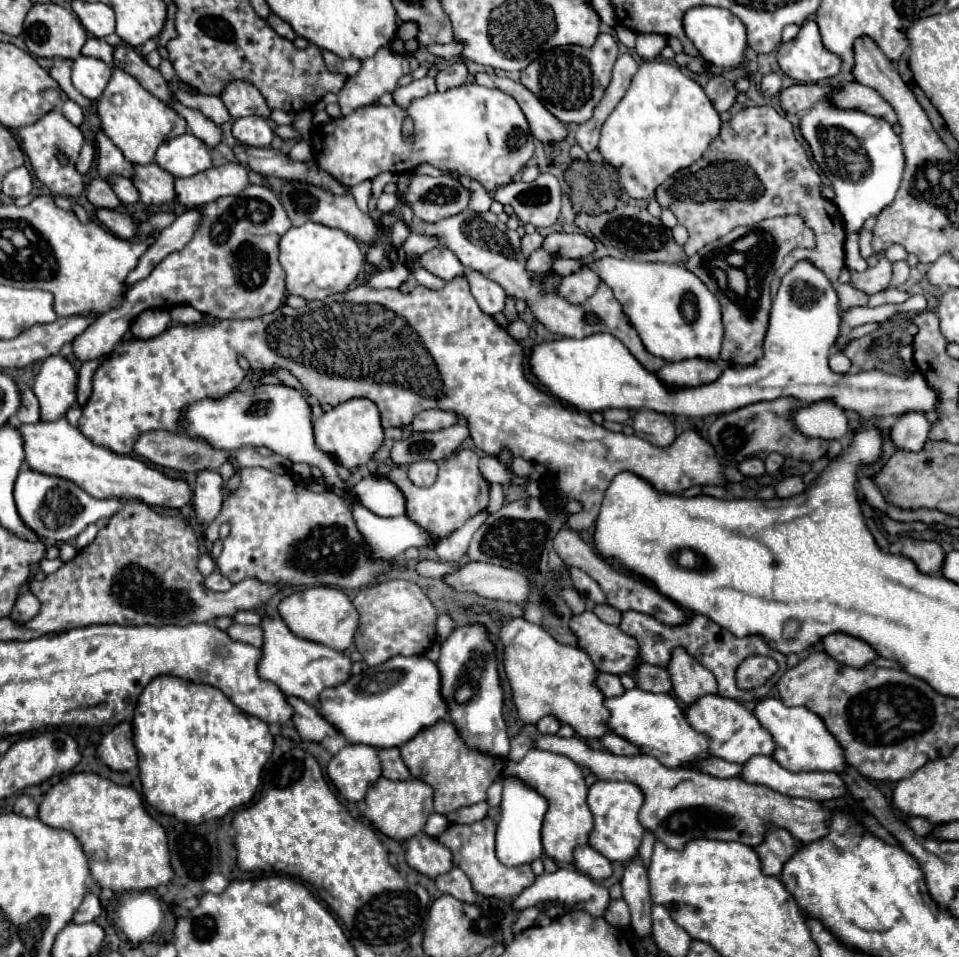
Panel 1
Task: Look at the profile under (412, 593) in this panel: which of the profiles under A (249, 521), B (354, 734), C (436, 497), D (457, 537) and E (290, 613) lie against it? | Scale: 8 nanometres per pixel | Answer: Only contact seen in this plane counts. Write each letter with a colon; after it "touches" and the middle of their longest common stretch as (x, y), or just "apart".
A: touches (364, 585)
B: touches (394, 657)
C: apart
D: apart
E: touches (358, 618)

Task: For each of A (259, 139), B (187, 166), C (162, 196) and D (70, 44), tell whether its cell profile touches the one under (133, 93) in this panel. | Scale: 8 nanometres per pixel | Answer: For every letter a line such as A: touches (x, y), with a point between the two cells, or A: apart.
A: apart
B: touches (166, 140)
C: touches (144, 163)
D: apart

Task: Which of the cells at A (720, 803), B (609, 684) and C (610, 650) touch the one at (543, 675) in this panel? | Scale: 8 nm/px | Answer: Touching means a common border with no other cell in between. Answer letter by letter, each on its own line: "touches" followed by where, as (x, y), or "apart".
A: touches (580, 737)
B: touches (599, 687)
C: touches (590, 658)

